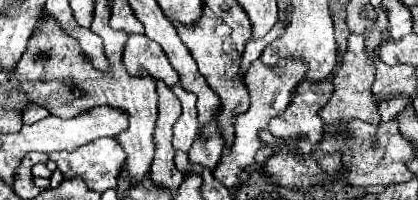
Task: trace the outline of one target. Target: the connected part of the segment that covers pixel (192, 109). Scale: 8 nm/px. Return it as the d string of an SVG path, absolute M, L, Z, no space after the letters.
M182 86L170 88L178 100L182 102L182 114L174 124L174 148L188 152L192 148L192 142L198 134L198 118L196 118L196 96L182 90Z

